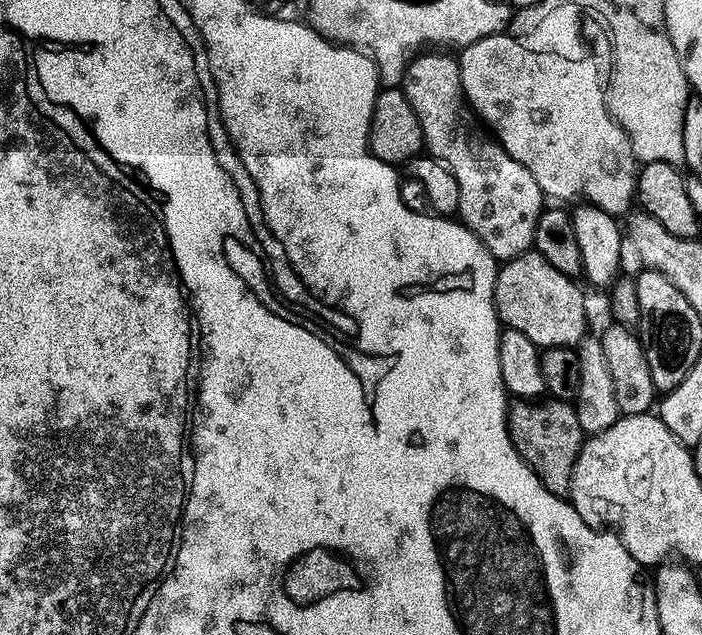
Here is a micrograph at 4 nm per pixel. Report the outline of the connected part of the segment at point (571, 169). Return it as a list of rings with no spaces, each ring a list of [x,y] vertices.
[[[497,34],[487,36],[481,40],[475,40],[473,44],[463,45],[459,52],[458,63],[460,65],[461,86],[471,111],[476,116],[477,114],[480,115],[493,128],[491,131],[494,133],[495,139],[509,152],[510,156],[520,162],[526,170],[530,170],[534,182],[538,182],[538,186],[544,192],[545,197],[552,199],[553,196],[556,199],[553,201],[564,202],[560,200],[572,200],[575,196],[584,195],[594,207],[601,208],[601,213],[617,218],[623,217],[623,212],[631,206],[632,200],[634,204],[638,161],[633,156],[631,142],[628,139],[627,133],[612,119],[611,114],[608,112],[608,107],[605,104],[604,90],[599,79],[594,74],[594,70],[586,70],[580,67],[579,64],[565,62],[562,58],[554,58],[550,54],[534,54],[534,50],[525,50],[511,34]]]

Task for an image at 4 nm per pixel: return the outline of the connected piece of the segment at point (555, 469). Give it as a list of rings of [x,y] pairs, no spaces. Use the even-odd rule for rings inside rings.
[[[548,398],[545,404],[540,402],[520,402],[514,408],[514,416],[520,419],[524,432],[511,433],[516,451],[536,473],[536,479],[553,492],[563,497],[572,486],[572,467],[576,464],[576,455],[580,453],[582,429],[576,421],[576,409],[571,403],[561,399]]]

